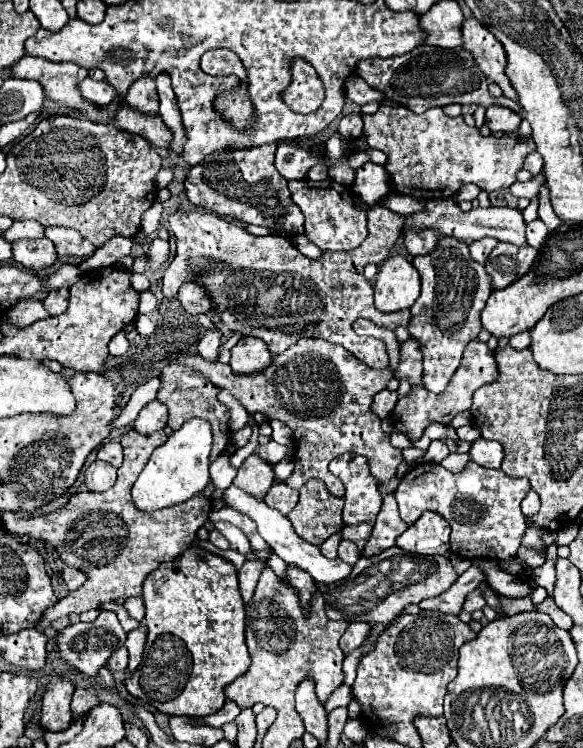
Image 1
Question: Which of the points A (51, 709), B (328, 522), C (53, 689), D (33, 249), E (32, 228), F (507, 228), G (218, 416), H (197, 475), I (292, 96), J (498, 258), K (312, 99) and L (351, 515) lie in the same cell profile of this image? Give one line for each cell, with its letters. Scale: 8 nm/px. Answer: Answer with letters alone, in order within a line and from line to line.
A C
B
D
E
F
G
H
I K
J
L

